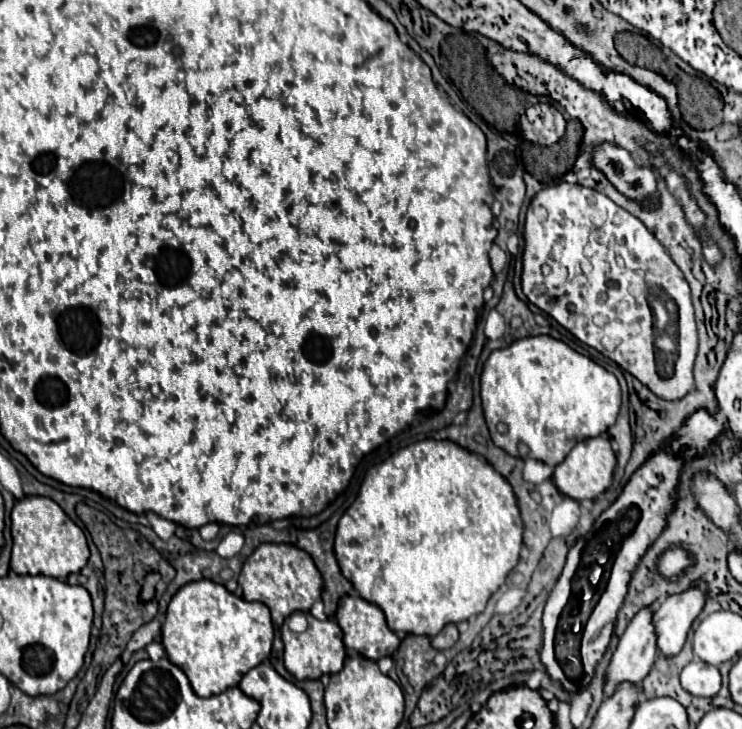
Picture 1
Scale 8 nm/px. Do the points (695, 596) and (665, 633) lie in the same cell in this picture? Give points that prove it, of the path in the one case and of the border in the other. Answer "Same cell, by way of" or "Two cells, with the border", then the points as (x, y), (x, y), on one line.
Same cell, by way of (677, 615)

